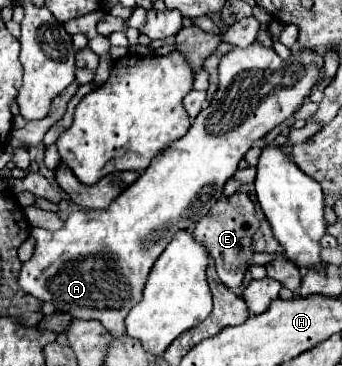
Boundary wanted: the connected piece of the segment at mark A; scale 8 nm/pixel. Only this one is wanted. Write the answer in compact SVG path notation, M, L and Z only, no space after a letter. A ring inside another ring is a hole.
M256 42L250 44L250 46L246 46L246 48L234 48L234 50L230 50L228 54L224 54L222 60L220 60L218 72L220 72L220 86L218 86L216 98L196 116L196 120L194 120L194 124L190 126L190 130L186 132L186 136L182 136L180 140L172 142L166 150L162 150L162 152L152 160L152 164L140 174L140 178L138 178L132 186L128 186L128 190L124 190L124 194L120 194L106 210L80 210L80 212L72 212L72 214L64 220L64 226L62 226L60 230L56 230L56 232L44 232L44 236L40 236L40 240L38 240L38 244L36 244L36 248L34 248L32 258L22 264L22 270L20 270L20 276L18 276L18 286L20 286L26 294L30 294L30 296L34 296L34 298L38 298L38 300L42 300L42 302L52 302L52 304L56 304L56 310L58 310L58 312L70 314L72 318L98 320L98 322L104 324L104 328L106 328L112 336L124 334L124 332L126 332L126 330L124 330L124 318L126 318L128 310L140 300L140 294L142 294L142 288L144 288L146 276L148 276L152 264L156 262L156 258L162 254L164 246L172 240L172 234L176 234L178 230L192 230L192 226L194 226L194 224L216 204L216 200L222 196L222 190L224 190L226 180L236 172L238 162L240 162L242 156L252 148L252 144L254 144L256 140L260 140L262 136L266 136L274 126L278 126L280 122L284 122L288 116L292 116L292 114L300 108L302 100L310 94L310 88L312 88L312 86L322 78L322 74L324 74L322 70L316 70L316 68L314 68L312 58L310 58L310 50L302 50L302 48L294 46L294 48L292 48L292 58L290 58L290 60L282 60L272 48L260 46L260 44L256 44Z

